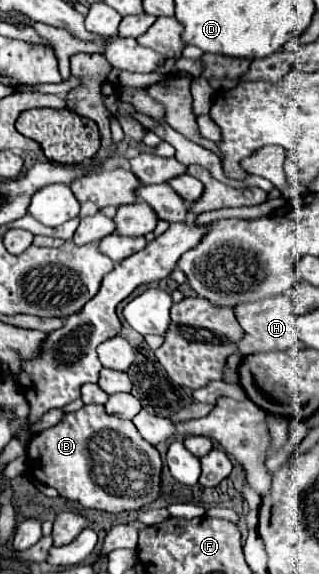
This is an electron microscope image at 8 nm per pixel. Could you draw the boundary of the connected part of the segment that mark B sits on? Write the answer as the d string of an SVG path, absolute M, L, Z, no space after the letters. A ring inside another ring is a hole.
M85 405L75 413L67 413L57 425L33 435L27 445L27 459L29 471L35 479L49 487L55 487L61 497L79 501L83 507L109 513L121 513L131 509L137 511L161 497L159 451L139 437L133 421L123 421L119 417L107 415L103 405Z

